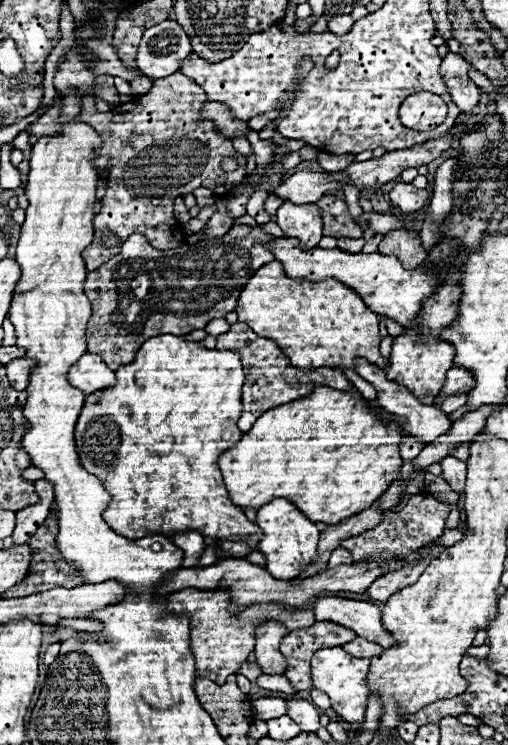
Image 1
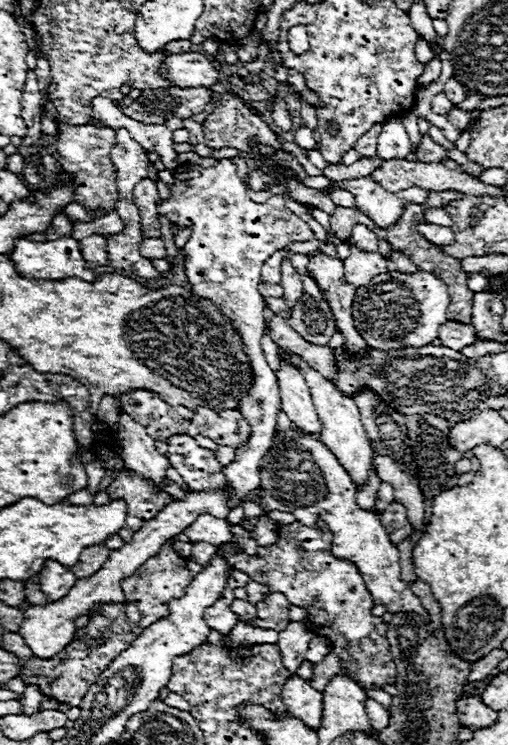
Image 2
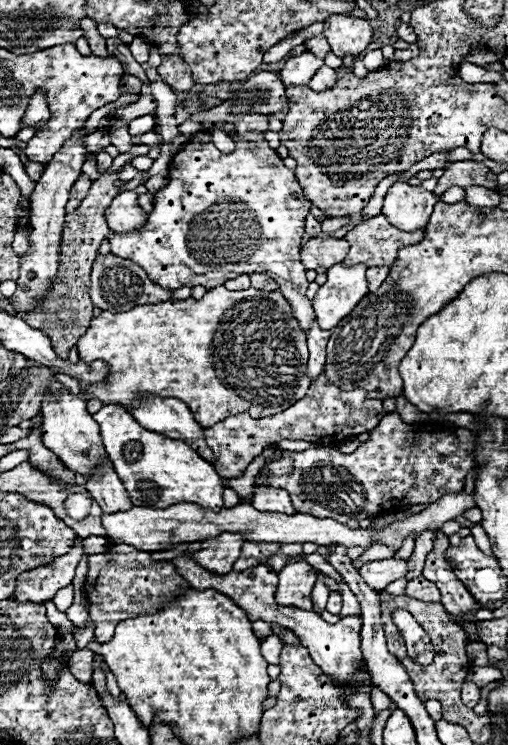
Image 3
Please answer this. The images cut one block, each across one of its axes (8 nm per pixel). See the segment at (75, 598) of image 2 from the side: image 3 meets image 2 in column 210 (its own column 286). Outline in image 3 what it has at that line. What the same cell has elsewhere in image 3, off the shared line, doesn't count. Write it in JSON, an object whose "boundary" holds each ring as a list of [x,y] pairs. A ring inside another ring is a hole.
{"boundary":[[[256,486],[252,506],[260,512],[296,512],[288,492],[272,486]]]}

